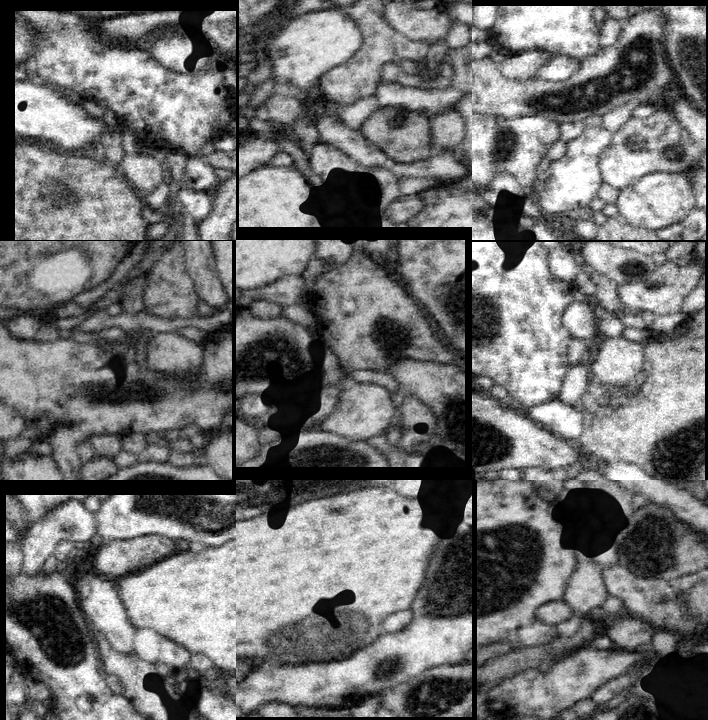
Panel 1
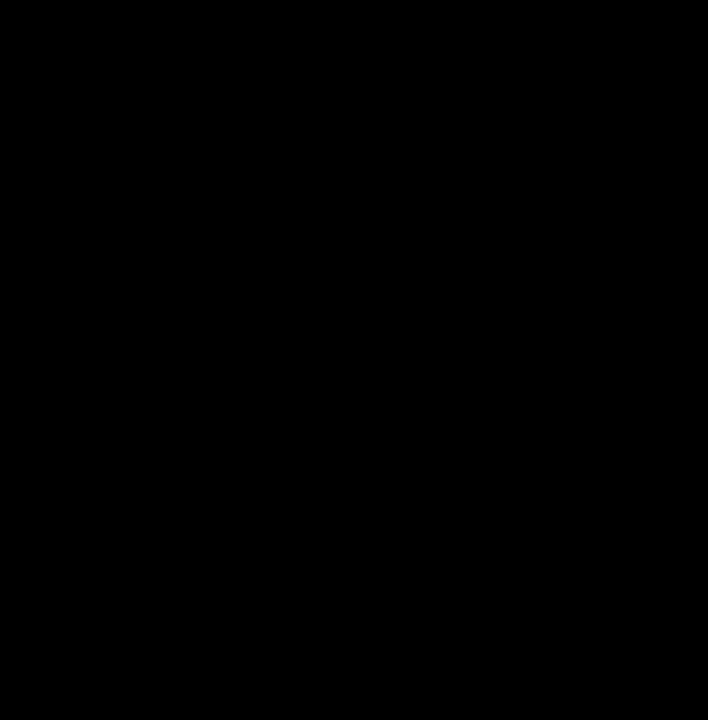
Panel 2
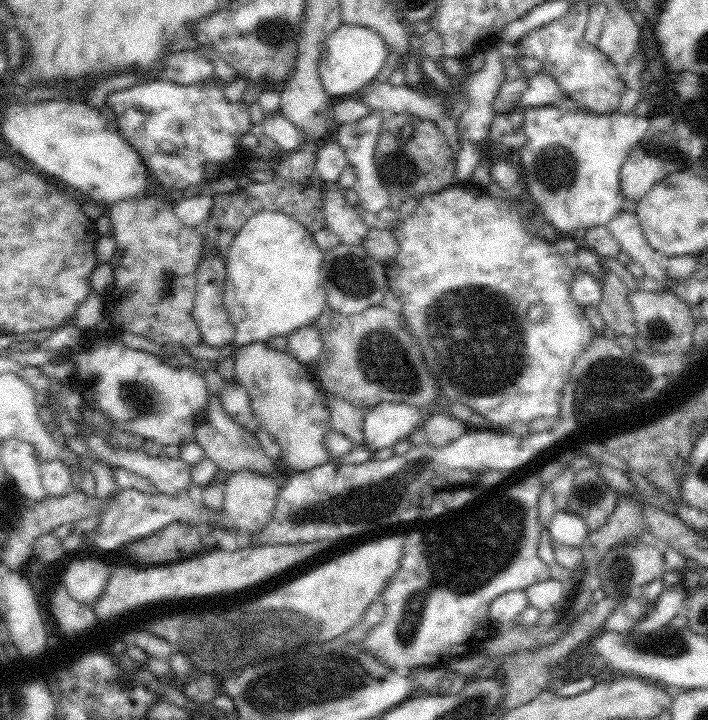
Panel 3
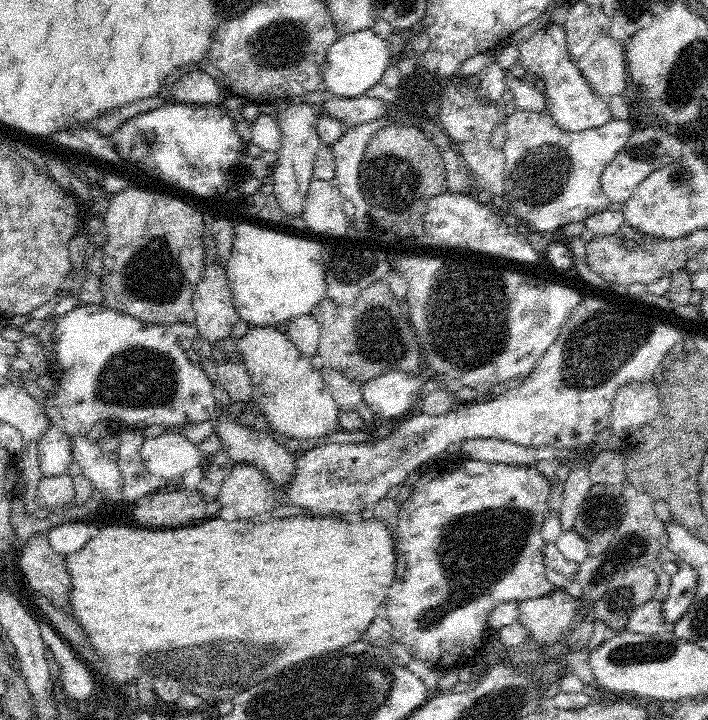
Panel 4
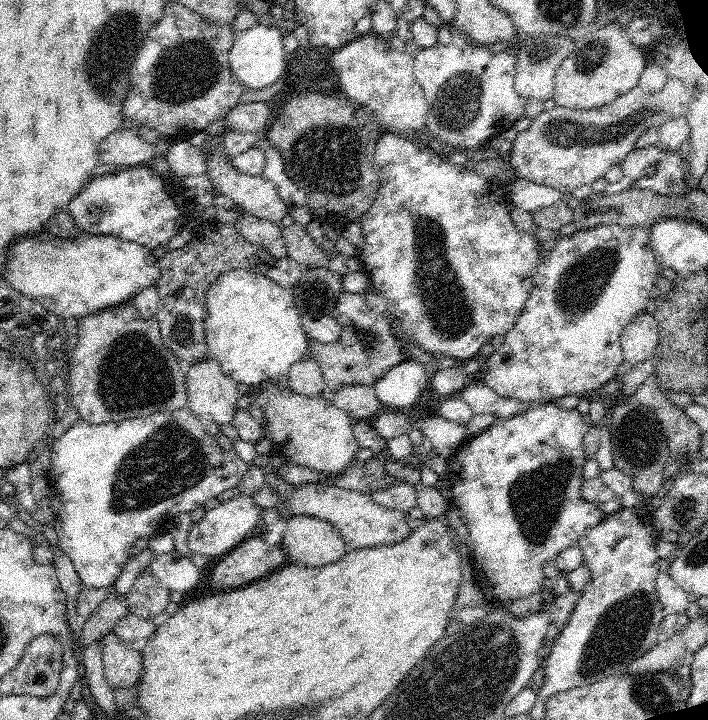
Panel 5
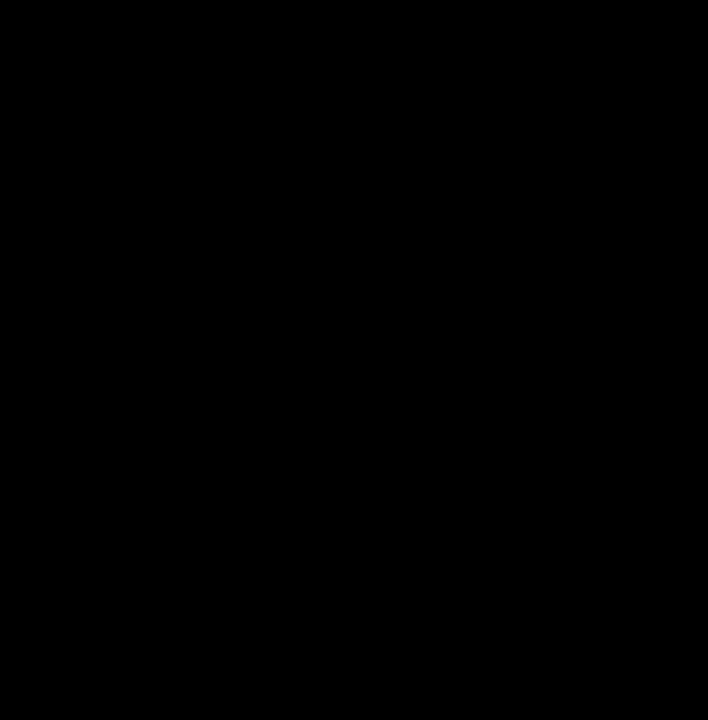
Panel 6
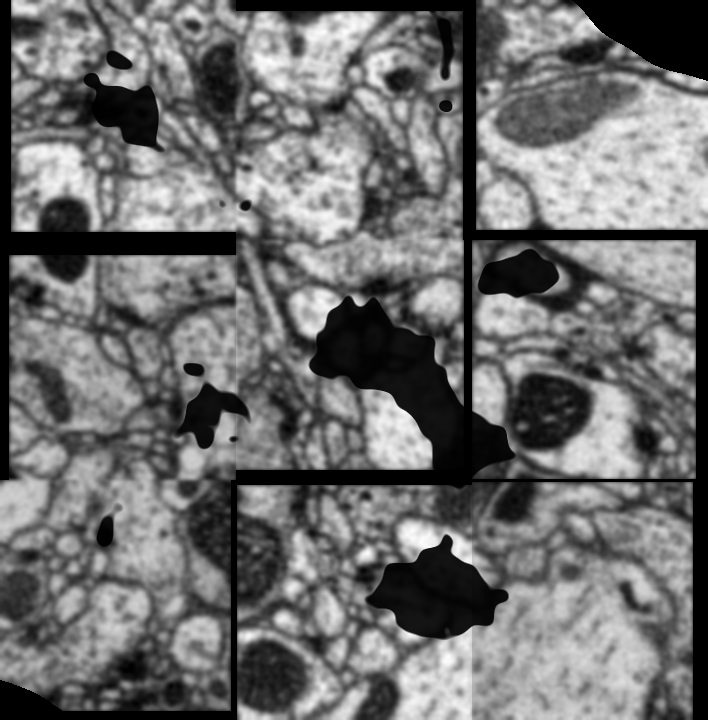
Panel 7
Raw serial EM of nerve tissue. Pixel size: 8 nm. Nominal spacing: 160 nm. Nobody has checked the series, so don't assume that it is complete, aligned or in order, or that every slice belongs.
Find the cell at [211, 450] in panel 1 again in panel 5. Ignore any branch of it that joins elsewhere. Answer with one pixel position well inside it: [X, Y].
[308, 540]

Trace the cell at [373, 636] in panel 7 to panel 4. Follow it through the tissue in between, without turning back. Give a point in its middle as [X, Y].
[195, 88]

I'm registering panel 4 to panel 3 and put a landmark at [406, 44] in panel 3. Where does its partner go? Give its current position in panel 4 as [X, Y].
[398, 53]

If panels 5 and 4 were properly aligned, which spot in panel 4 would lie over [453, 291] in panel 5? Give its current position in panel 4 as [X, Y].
[477, 313]

